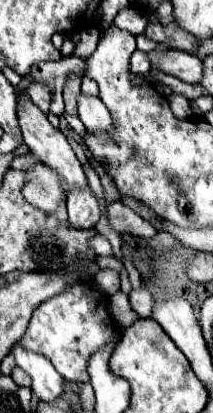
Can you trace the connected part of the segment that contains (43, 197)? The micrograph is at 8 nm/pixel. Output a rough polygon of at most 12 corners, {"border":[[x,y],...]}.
{"border":[[35,160],[23,186],[27,202],[55,212],[65,190],[53,170]]}

